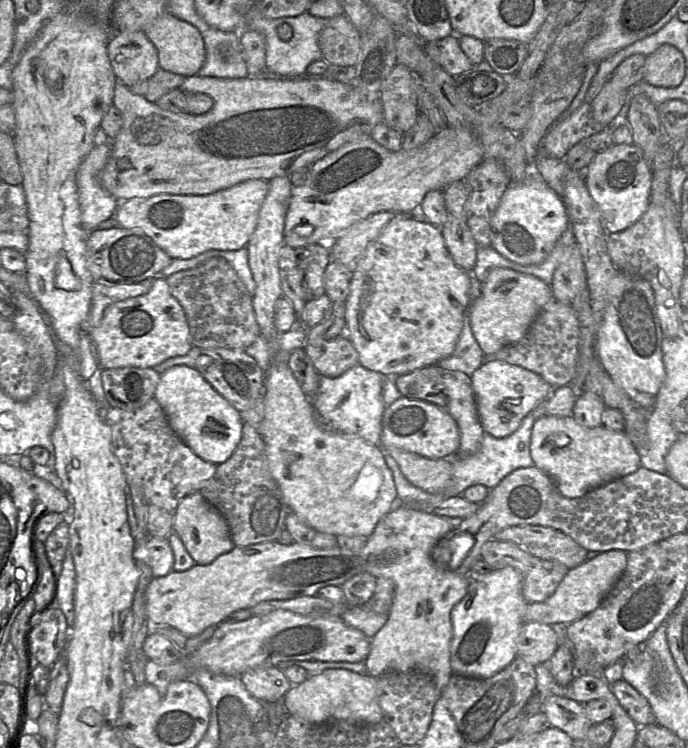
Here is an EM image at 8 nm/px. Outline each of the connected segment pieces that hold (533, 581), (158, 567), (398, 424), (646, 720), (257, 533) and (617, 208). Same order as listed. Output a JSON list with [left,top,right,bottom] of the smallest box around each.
[[481,539,570,604],[139,537,174,578],[381,397,460,459],[610,679,656,727],[199,423,292,547],[585,144,652,234]]

